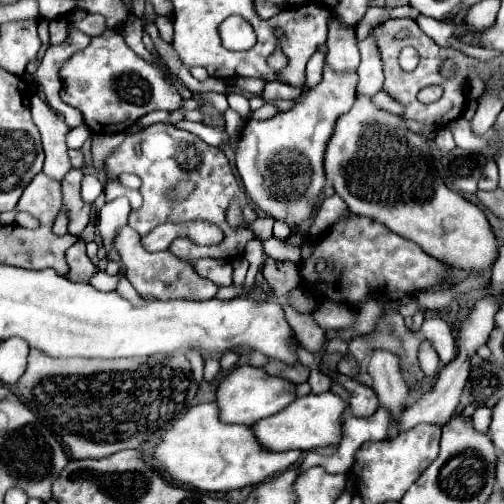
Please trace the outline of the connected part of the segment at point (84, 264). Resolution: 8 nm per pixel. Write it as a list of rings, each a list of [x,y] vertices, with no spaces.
[[[78,238],[78,242],[74,246],[70,246],[66,260],[68,260],[69,266],[67,276],[72,281],[88,283],[90,274],[96,272],[96,266],[86,256],[86,242],[82,238]]]

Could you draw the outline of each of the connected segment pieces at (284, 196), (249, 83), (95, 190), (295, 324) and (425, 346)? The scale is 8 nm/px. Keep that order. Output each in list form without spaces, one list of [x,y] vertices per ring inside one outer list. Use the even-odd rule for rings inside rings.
[[[324,66],[322,82],[316,88],[312,88],[304,98],[298,98],[298,104],[292,110],[282,112],[270,120],[246,122],[246,126],[242,128],[240,144],[236,152],[236,168],[244,182],[246,194],[264,214],[272,216],[274,220],[286,222],[290,228],[300,226],[304,220],[310,218],[326,182],[324,152],[326,152],[328,138],[332,138],[336,120],[352,108],[356,98],[356,82],[358,82],[356,74],[338,74],[330,66]]]
[[[236,78],[236,80],[232,82],[232,86],[234,86],[238,92],[260,94],[262,88],[264,88],[264,82],[262,82],[262,80],[256,80],[256,78]]]
[[[84,176],[84,180],[82,180],[82,198],[86,202],[92,204],[102,194],[102,190],[104,190],[104,184],[96,176]]]
[[[284,302],[282,306],[286,312],[286,320],[292,326],[300,346],[310,350],[310,352],[318,352],[322,348],[322,342],[324,342],[324,330],[316,324],[312,314],[302,314],[302,312],[294,310],[290,306],[290,302]]]
[[[422,340],[418,360],[420,360],[420,368],[424,370],[426,376],[434,376],[436,374],[440,360],[438,360],[438,354],[436,354],[436,350],[432,348],[432,344],[428,340]]]

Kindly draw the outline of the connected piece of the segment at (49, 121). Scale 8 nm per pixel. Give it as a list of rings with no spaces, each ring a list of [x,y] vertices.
[[[32,96],[32,116],[34,124],[42,134],[45,160],[42,171],[50,178],[61,182],[72,168],[70,158],[65,153],[65,138],[68,126],[63,116],[58,116],[42,98]]]

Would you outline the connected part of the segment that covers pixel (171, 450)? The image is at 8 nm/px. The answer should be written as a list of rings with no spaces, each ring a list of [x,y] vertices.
[[[216,402],[192,406],[184,418],[178,418],[174,426],[156,446],[156,458],[160,466],[182,484],[192,484],[202,492],[228,492],[244,486],[260,484],[300,460],[300,450],[288,452],[270,452],[260,446],[254,436],[252,426],[244,424],[224,424],[220,420],[220,408]]]

